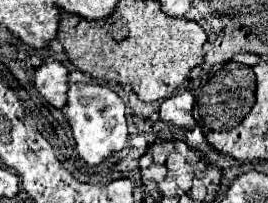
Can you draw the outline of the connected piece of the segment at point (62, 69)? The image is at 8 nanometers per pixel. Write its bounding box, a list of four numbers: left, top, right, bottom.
[35,57,69,109]

